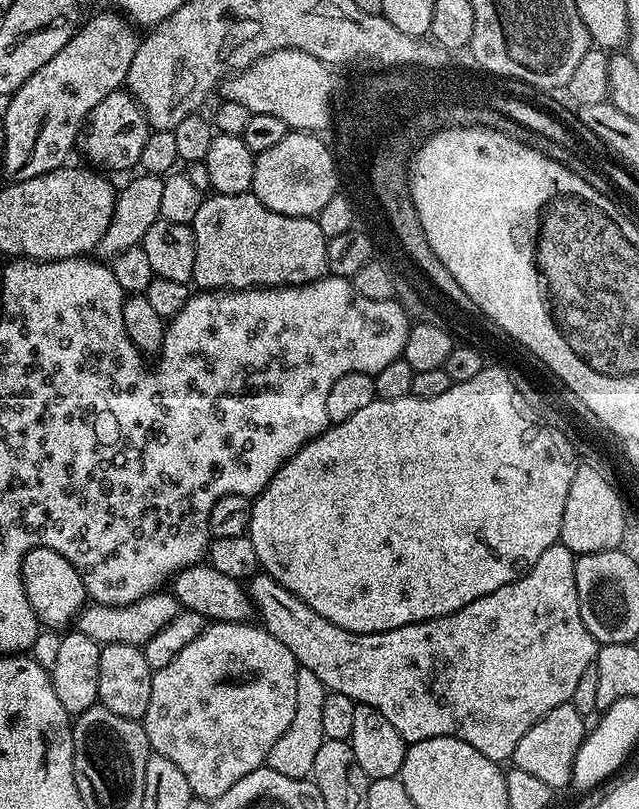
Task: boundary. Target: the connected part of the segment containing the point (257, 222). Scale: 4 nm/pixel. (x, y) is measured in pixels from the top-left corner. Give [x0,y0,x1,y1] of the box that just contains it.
[190,191,328,290]

